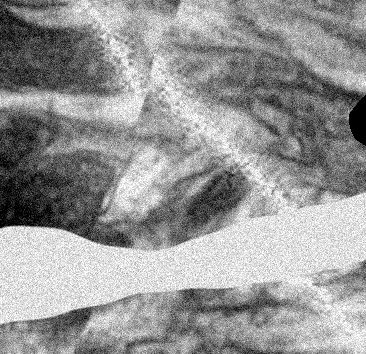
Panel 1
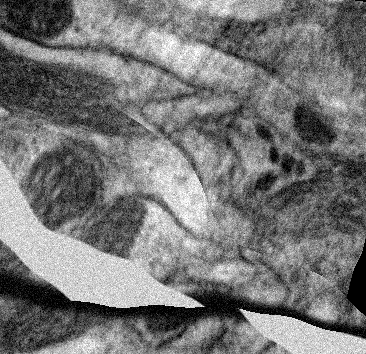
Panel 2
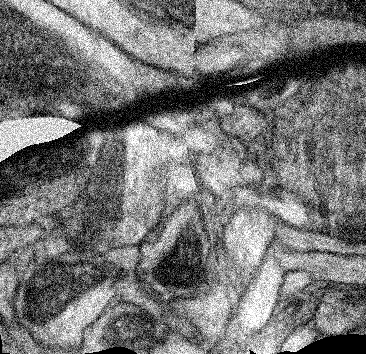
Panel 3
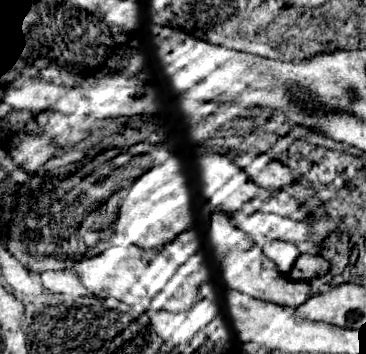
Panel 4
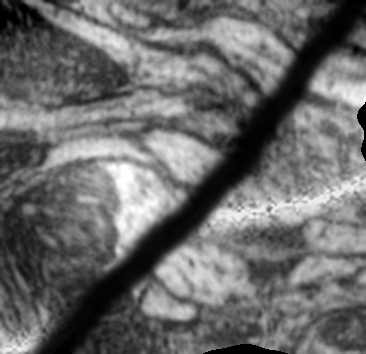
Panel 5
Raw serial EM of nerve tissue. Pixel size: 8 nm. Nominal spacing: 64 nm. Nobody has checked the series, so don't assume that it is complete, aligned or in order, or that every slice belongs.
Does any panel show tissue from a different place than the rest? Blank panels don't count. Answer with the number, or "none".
none

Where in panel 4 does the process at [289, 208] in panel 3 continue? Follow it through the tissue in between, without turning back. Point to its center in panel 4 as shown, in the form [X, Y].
[308, 266]

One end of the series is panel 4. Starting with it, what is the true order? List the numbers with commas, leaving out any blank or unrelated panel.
4, 1, 5, 2, 3

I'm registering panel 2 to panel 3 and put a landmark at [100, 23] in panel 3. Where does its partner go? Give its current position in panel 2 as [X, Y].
[101, 42]

